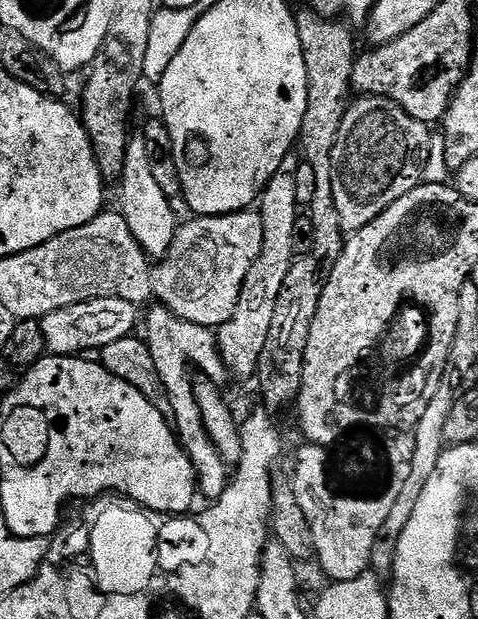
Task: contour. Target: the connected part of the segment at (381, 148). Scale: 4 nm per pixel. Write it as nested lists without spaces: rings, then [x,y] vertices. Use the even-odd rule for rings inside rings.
[[[366,95],[350,106],[331,153],[331,193],[335,193],[335,209],[339,209],[345,232],[371,225],[399,197],[421,186],[432,139],[430,128],[415,121],[395,101]]]

